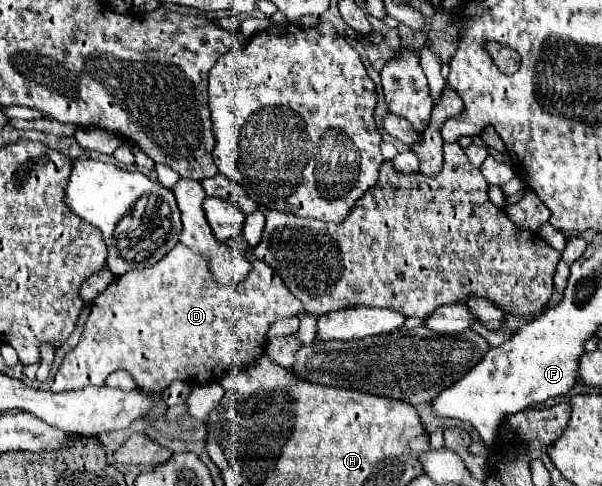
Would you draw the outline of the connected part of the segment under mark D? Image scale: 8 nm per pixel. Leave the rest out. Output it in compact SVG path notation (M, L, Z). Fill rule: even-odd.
M176 244L158 264L132 270L112 280L110 286L92 302L92 312L86 320L82 340L64 358L50 390L66 392L86 386L102 386L108 374L120 368L132 374L138 390L160 394L160 390L166 390L174 380L188 384L204 384L210 380L220 382L220 376L224 376L228 368L250 364L264 352L262 344L266 342L268 326L274 320L298 316L304 312L300 300L292 296L292 292L284 286L280 276L272 272L272 268L268 268L264 262L258 262L254 256L252 262L256 268L252 268L252 276L248 276L248 280L238 286L220 286L212 280L208 264L204 264L200 256L188 252L184 244Z

